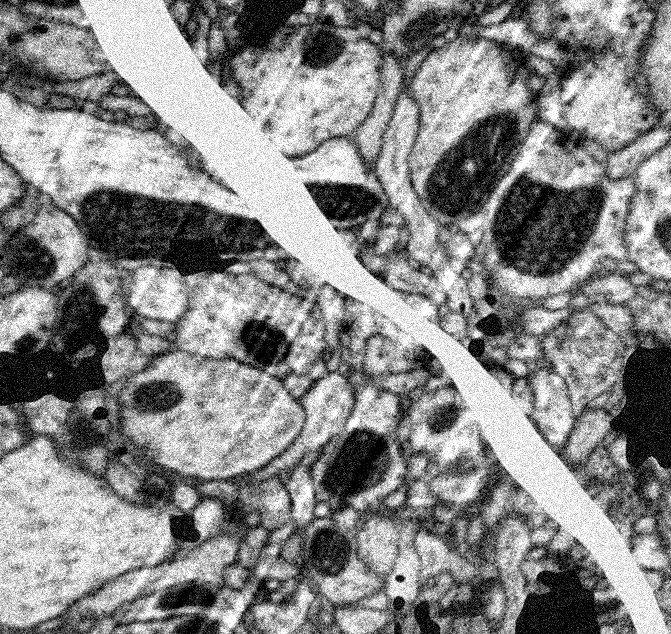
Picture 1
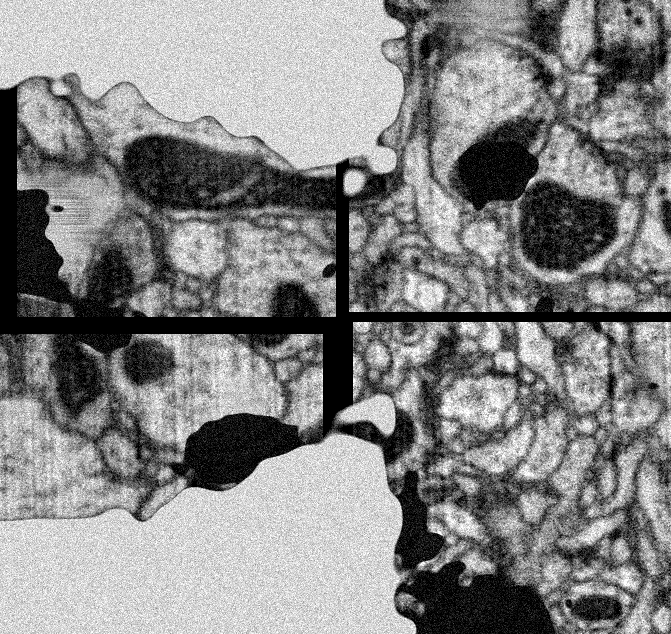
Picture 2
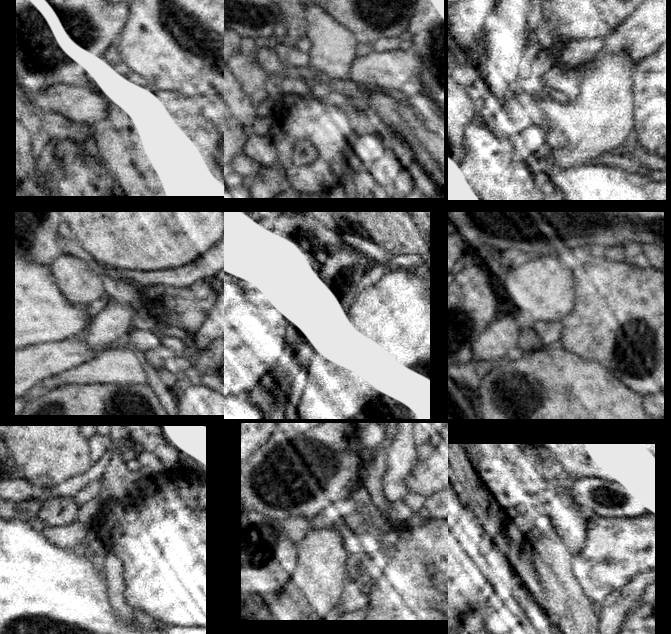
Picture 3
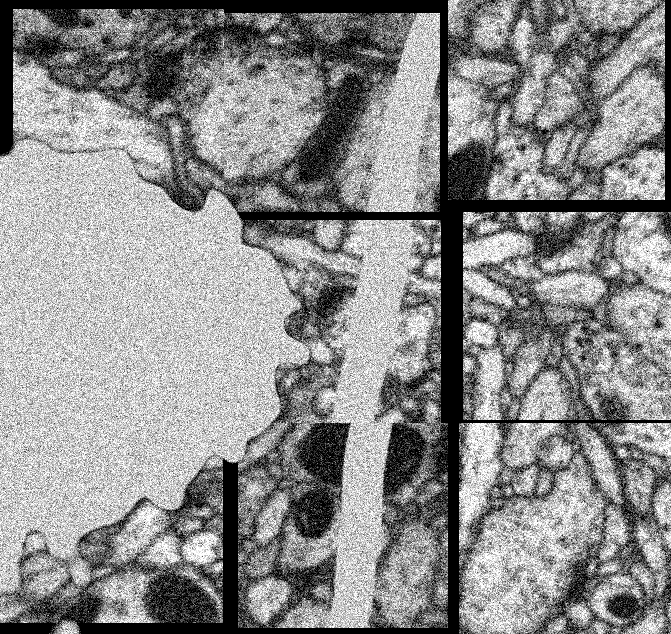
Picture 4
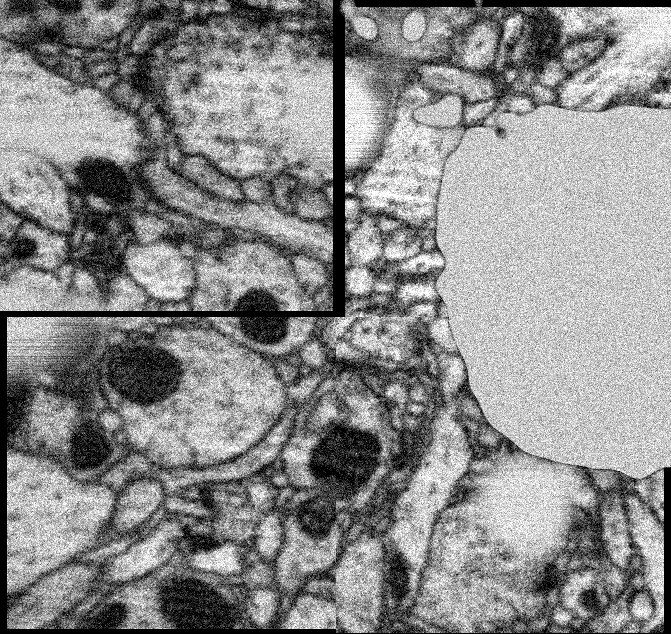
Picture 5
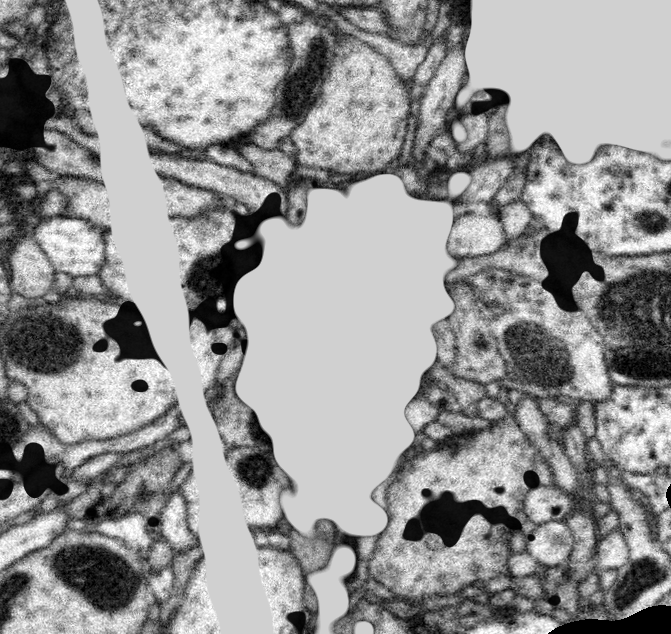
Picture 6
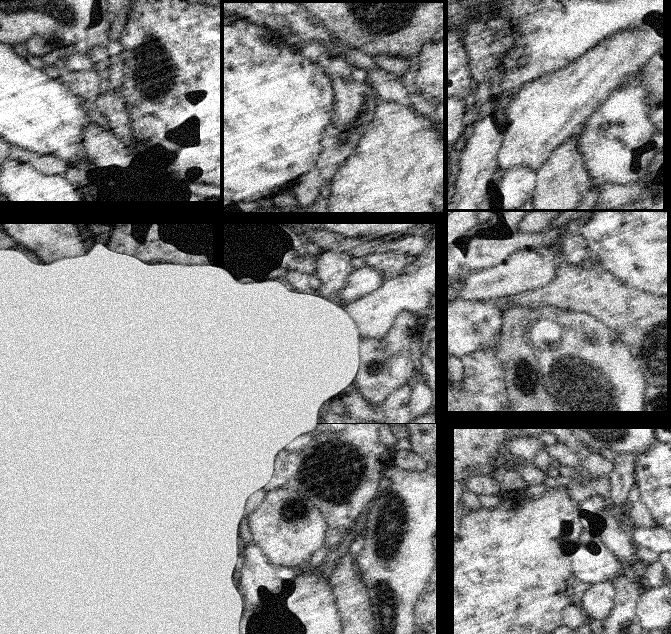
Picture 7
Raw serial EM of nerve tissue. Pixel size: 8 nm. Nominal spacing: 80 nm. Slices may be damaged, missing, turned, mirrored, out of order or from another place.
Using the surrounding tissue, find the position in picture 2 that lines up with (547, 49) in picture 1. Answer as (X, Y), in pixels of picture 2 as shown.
(576, 58)

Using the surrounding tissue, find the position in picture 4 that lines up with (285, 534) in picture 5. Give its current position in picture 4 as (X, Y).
(280, 529)

